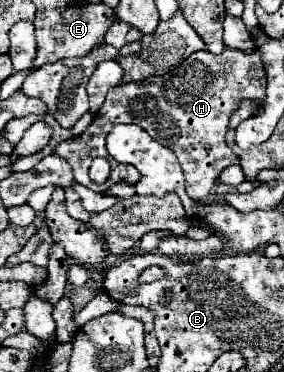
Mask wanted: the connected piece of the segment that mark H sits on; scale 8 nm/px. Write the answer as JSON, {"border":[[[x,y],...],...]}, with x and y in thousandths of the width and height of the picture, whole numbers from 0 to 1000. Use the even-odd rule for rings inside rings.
{"border":[[[792,132],[771,148],[750,148],[736,137],[687,137],[602,196],[518,207],[504,218],[419,223],[412,234],[398,234],[377,250],[377,266],[342,298],[327,331],[278,368],[250,368],[250,379],[215,379],[194,395],[194,417],[236,427],[257,454],[264,487],[327,508],[335,519],[363,519],[419,481],[475,497],[489,487],[482,454],[440,438],[412,438],[405,427],[391,433],[370,401],[370,368],[384,363],[391,341],[419,331],[475,331],[532,358],[546,379],[588,390],[623,417],[651,465],[658,524],[687,540],[708,540],[743,519],[743,503],[757,497],[771,465],[799,444],[835,438],[835,417],[792,384],[813,309],[863,266],[905,266],[912,304],[933,266],[933,228],[940,212],[919,148],[905,137],[856,142],[842,132]],[[335,422],[370,422],[391,438],[391,470],[363,497],[342,497],[313,481],[313,449]]]}

